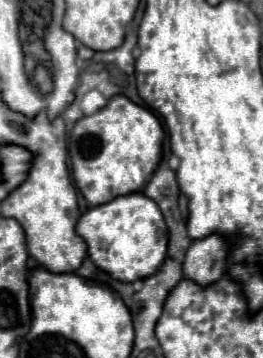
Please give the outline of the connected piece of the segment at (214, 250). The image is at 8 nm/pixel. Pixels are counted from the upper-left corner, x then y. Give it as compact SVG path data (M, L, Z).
M220 235L198 239L190 245L184 259L184 279L202 287L216 283L224 275L230 243Z

